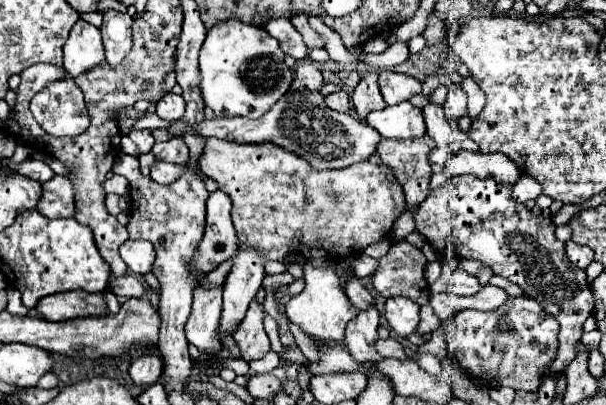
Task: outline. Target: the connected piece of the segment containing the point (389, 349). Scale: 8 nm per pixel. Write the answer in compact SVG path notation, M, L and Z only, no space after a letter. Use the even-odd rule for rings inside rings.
M393 338L377 340L377 342L375 342L375 350L377 350L381 356L395 356L395 358L403 358L403 356L405 356L403 344L397 342L397 340L393 340Z

